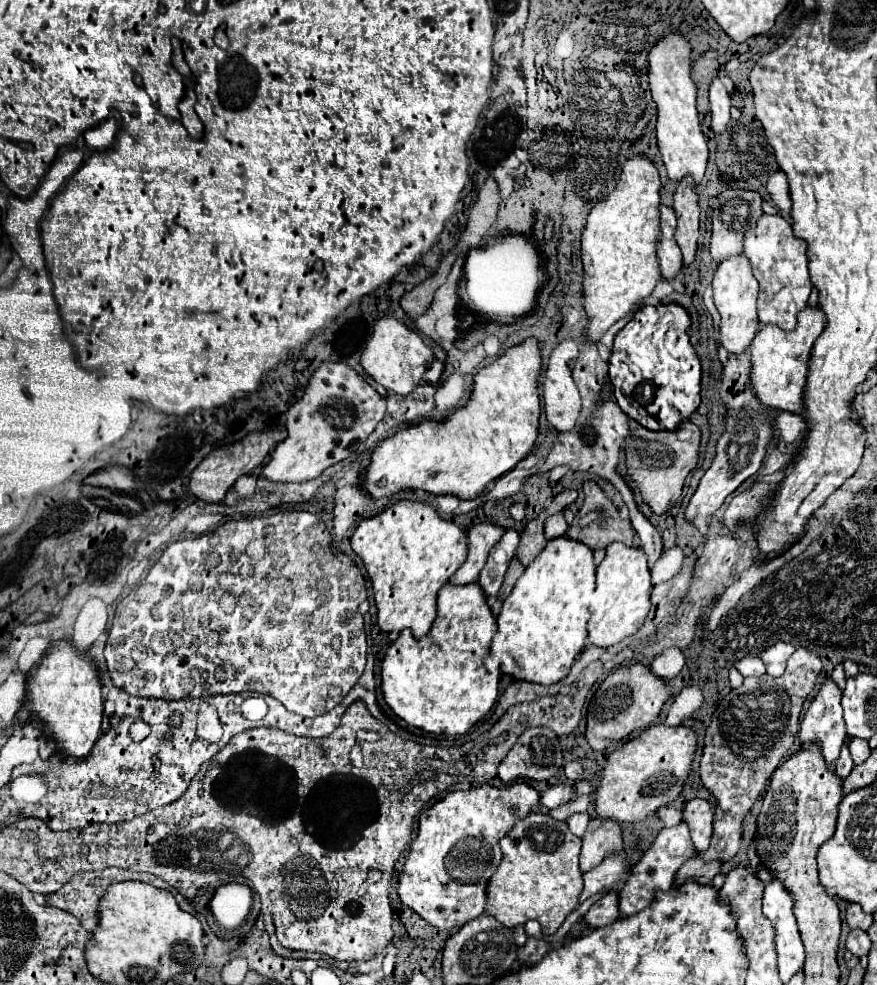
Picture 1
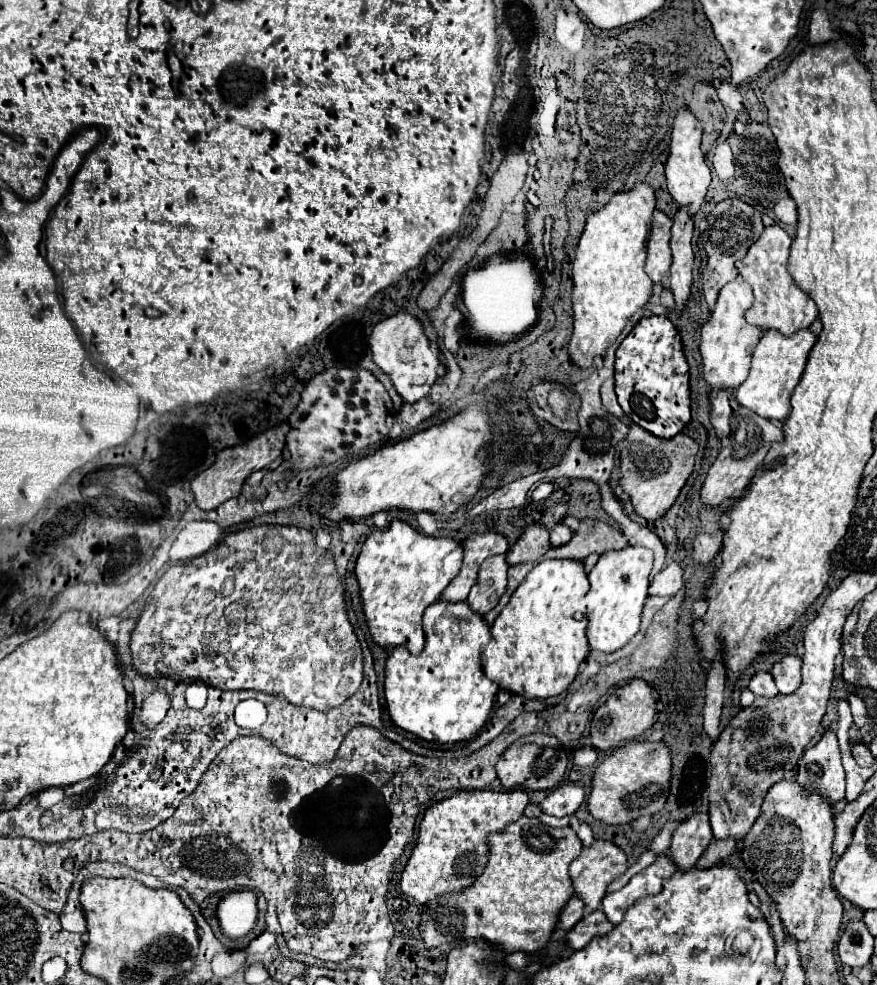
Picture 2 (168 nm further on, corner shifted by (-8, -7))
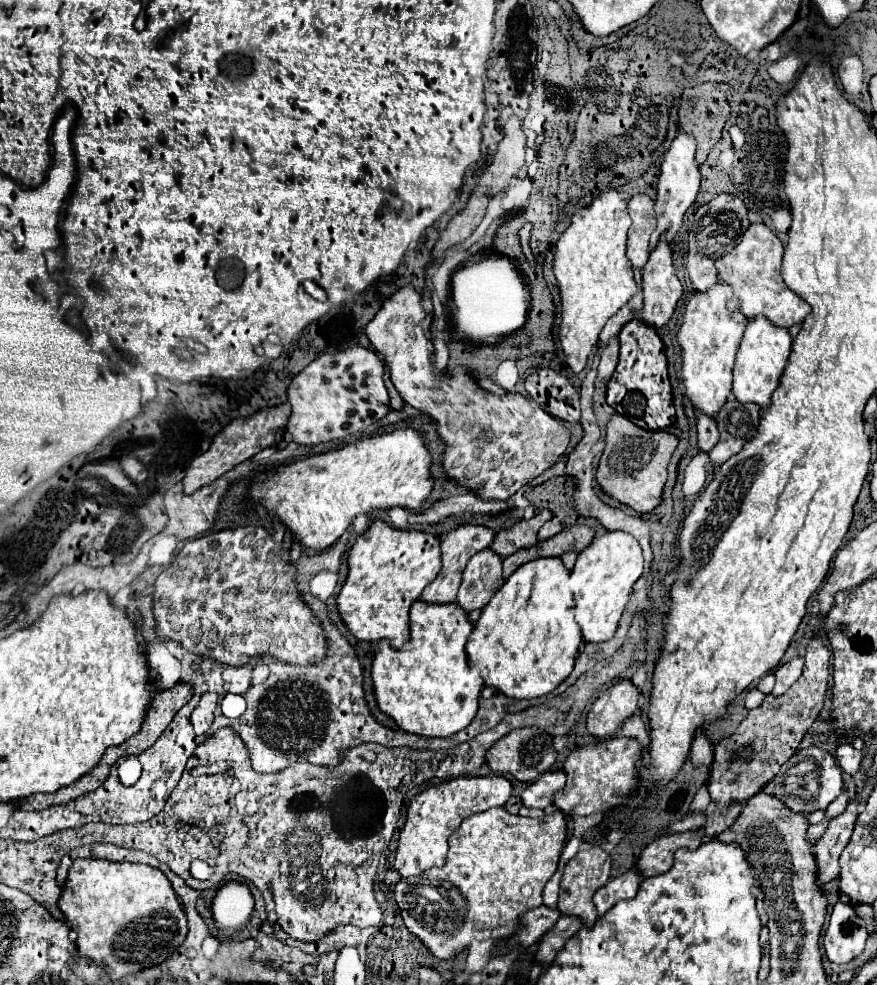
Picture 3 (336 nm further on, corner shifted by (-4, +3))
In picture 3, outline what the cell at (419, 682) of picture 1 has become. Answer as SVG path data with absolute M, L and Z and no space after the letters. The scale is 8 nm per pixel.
M415 600L411 604L411 640L401 648L395 650L389 641L381 640L381 650L375 654L371 676L375 698L379 710L389 714L405 732L419 734L419 736L439 736L447 738L471 724L479 708L479 694L483 688L483 678L479 672L471 672L467 664L465 644L473 632L473 624L467 618L467 612L459 608L459 604L431 604L425 600Z

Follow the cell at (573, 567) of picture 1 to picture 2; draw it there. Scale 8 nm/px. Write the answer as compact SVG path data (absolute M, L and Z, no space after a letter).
M541 560L539 564L535 564L533 570L525 576L525 580L511 594L507 606L499 612L499 616L491 624L491 642L483 648L483 654L481 654L481 666L483 666L483 672L487 674L487 678L493 678L499 684L499 688L503 688L503 690L509 690L513 694L523 694L523 698L541 698L543 700L543 698L551 698L551 696L565 692L571 686L571 682L575 680L579 664L589 654L589 644L587 644L587 638L585 638L587 622L585 622L585 614L581 612L581 598L587 592L589 592L589 580L587 580L587 572L583 568L583 562L579 562L579 560Z

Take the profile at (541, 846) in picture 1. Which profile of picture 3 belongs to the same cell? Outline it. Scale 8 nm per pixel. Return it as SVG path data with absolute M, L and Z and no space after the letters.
M489 808L463 820L463 826L449 840L447 862L443 868L431 868L415 880L399 880L395 900L399 904L407 930L417 936L437 958L455 958L471 940L511 938L521 928L521 916L543 904L543 888L557 872L559 856L567 840L567 818L553 810L543 820L509 814L505 808Z

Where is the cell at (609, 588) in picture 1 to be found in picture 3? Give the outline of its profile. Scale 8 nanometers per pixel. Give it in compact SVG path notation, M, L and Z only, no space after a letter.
M619 530L617 532L605 532L603 536L597 536L591 542L591 546L587 546L579 554L579 560L577 560L575 568L571 570L567 586L571 588L571 596L573 596L573 608L569 612L575 614L575 620L583 632L585 642L607 642L613 638L613 634L619 626L621 614L627 606L627 600L633 592L633 584L641 578L641 574L643 574L643 550L631 534L625 534Z

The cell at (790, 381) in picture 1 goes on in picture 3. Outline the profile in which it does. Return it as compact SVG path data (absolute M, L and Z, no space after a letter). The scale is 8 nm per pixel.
M755 316L749 320L747 330L743 334L743 344L739 348L739 356L733 368L733 394L739 402L743 404L755 402L761 408L767 408L767 404L771 404L771 396L779 386L783 370L787 368L791 344L793 344L793 336L789 334L787 328L775 326L765 316Z

